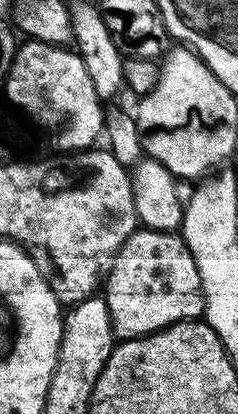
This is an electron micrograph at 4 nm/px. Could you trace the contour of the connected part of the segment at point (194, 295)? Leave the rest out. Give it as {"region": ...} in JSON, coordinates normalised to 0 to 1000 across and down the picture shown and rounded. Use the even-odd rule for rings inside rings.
{"region":[[[571,536],[542,572],[492,601],[466,650],[424,705],[454,761],[458,795],[487,821],[592,804],[609,795],[660,787],[735,761],[798,761],[832,754],[853,737],[853,688],[845,684],[845,640],[811,582],[794,582],[765,546],[702,548],[664,539]]]}

